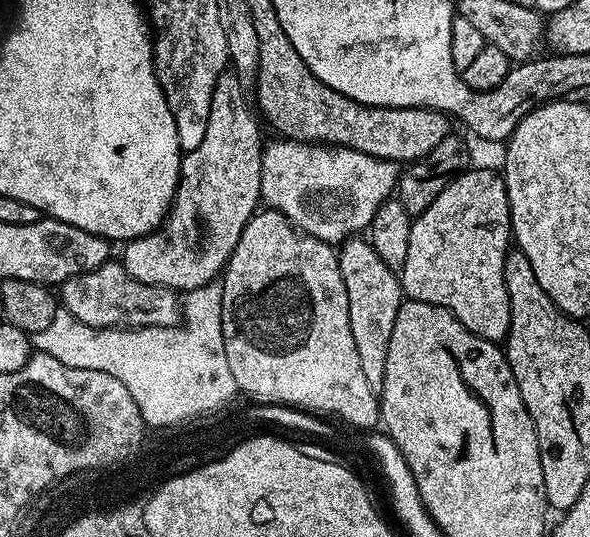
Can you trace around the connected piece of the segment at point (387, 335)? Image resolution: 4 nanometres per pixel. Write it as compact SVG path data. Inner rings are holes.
M362 236L346 239L337 247L340 276L344 276L344 288L348 292L348 324L352 324L352 340L356 340L356 353L360 356L360 365L368 384L378 392L384 384L384 364L388 360L388 340L392 340L392 327L396 324L396 312L400 312L404 301L402 283L399 275L372 248L369 240Z

